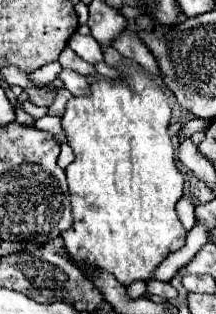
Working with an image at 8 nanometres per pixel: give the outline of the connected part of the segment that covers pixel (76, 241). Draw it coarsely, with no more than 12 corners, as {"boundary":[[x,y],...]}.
{"boundary":[[137,65],[63,115],[71,261],[151,281],[185,245],[165,91]]}

